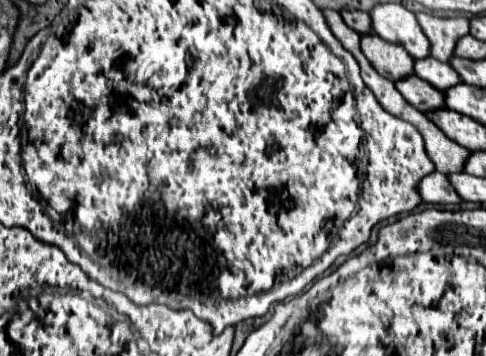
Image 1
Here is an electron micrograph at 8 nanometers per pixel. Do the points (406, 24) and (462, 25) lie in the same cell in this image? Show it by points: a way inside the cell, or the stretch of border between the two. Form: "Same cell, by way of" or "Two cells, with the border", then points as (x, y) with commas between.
Two cells, with the border (416, 14), (417, 21), (419, 22), (419, 25), (421, 26), (423, 33), (425, 33), (427, 39), (429, 39), (430, 41), (430, 56)

